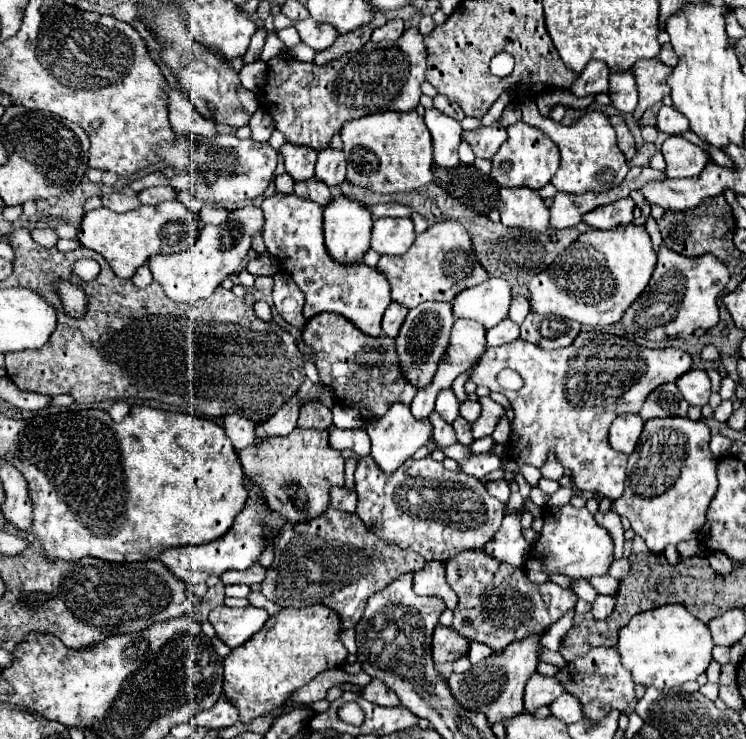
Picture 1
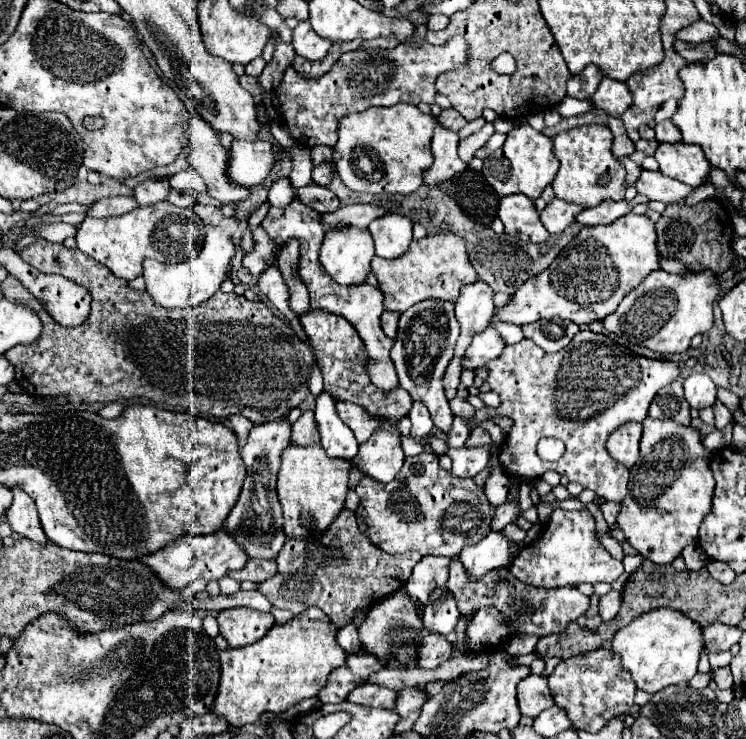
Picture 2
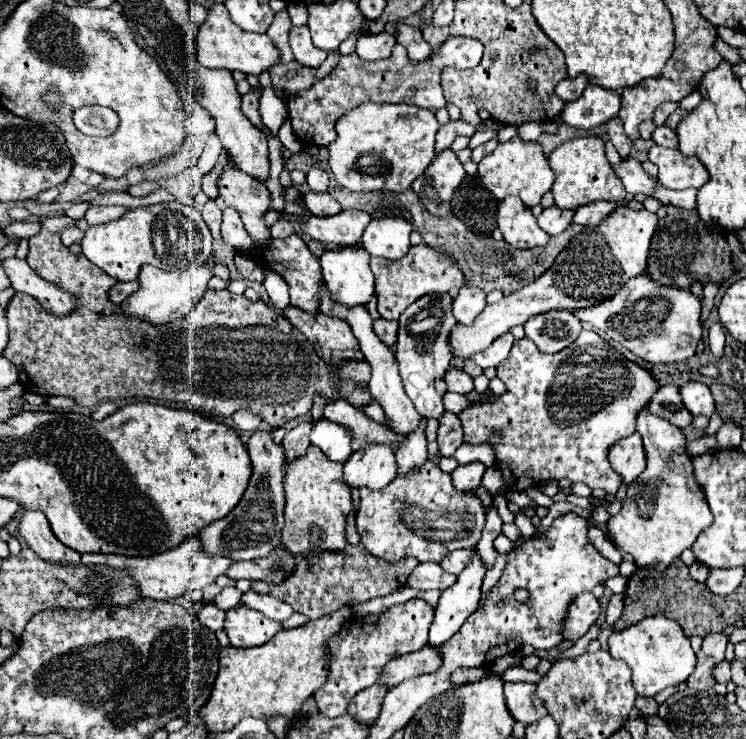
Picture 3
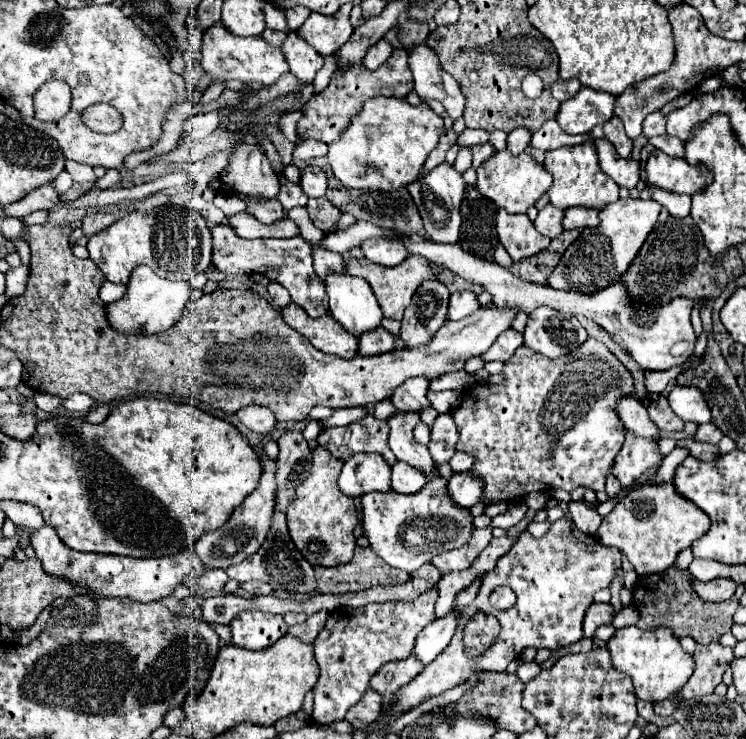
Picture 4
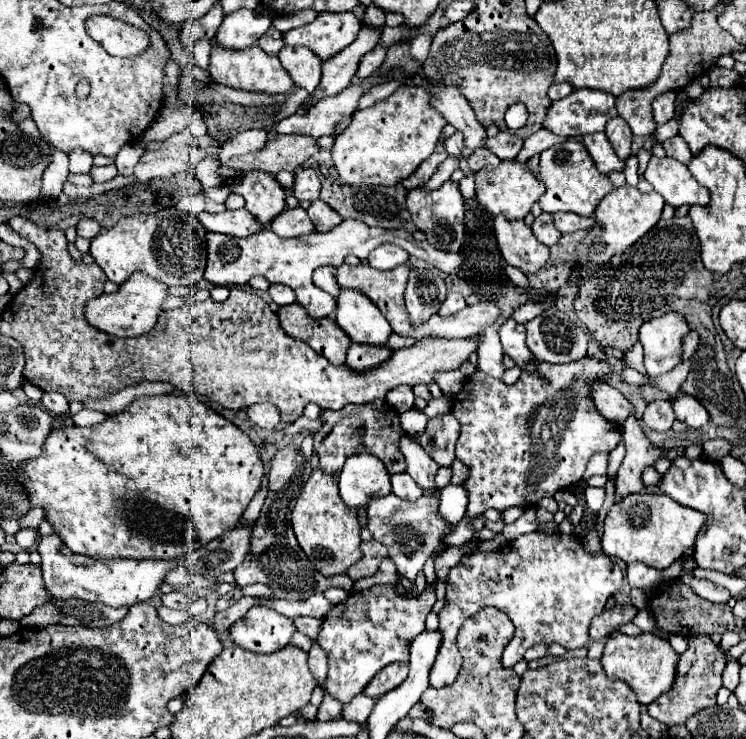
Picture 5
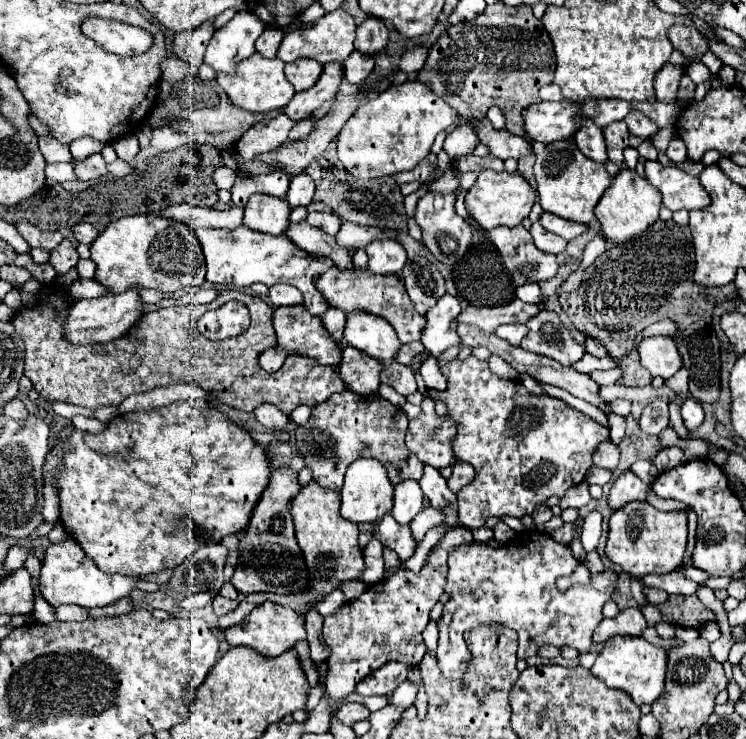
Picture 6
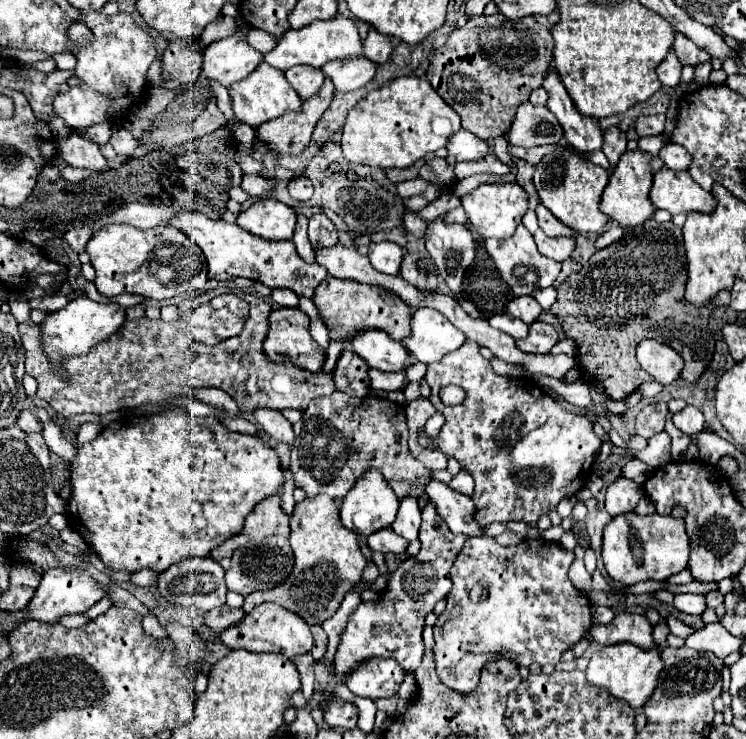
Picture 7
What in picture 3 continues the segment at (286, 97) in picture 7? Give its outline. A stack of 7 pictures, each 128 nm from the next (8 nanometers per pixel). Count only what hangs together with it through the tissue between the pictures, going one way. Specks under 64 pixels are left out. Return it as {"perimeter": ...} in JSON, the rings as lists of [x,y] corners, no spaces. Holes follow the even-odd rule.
{"perimeter":[[[216,4],[212,12],[208,12],[206,22],[198,30],[198,62],[206,68],[224,68],[224,70],[240,70],[246,76],[260,76],[264,70],[270,70],[276,62],[280,62],[280,52],[274,42],[266,34],[248,34],[240,32],[232,20],[228,20],[228,12],[224,12],[222,4]]]}

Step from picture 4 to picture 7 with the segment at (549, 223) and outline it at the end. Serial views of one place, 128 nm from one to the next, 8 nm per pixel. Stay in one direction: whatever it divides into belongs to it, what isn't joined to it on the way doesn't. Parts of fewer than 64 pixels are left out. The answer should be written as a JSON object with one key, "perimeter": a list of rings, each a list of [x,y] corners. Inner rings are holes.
{"perimeter":[[[538,230],[534,234],[534,240],[538,246],[538,252],[556,260],[556,262],[568,260],[576,248],[576,236],[572,236],[572,238],[548,238],[548,236],[544,236],[542,230]]]}

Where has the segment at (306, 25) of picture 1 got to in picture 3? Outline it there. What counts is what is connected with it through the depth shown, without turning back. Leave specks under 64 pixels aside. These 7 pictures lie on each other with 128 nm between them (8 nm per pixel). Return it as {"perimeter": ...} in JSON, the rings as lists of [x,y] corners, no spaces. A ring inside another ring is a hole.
{"perimeter":[[[292,26],[290,28],[290,48],[294,52],[294,60],[308,68],[318,68],[326,60],[326,52],[316,48],[310,40],[308,26]]]}

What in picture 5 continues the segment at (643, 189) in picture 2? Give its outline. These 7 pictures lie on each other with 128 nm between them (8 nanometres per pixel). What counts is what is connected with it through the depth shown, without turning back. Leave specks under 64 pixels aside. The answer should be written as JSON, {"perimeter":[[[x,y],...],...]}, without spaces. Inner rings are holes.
{"perimeter":[[[604,132],[584,136],[582,144],[586,146],[588,154],[592,156],[592,160],[600,172],[610,174],[612,170],[624,170],[624,162],[612,152],[612,146],[610,146]]]}

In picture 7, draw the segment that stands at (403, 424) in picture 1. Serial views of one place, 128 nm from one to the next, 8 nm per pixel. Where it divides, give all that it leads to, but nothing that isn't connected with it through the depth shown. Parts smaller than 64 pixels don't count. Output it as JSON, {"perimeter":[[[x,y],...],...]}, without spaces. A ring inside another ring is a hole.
{"perimeter":[[[364,472],[364,476],[358,480],[352,492],[348,492],[348,496],[342,500],[340,518],[348,530],[360,536],[370,536],[382,528],[392,526],[392,522],[396,520],[396,512],[398,512],[398,498],[392,492],[392,488],[388,488],[380,472]]]}

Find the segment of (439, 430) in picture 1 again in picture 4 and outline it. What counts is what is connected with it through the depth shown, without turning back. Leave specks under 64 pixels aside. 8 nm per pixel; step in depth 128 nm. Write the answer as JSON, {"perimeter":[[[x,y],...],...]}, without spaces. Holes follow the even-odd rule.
{"perimeter":[[[432,278],[424,280],[424,284],[418,286],[414,292],[414,298],[410,306],[404,312],[400,338],[404,346],[416,346],[424,344],[424,340],[430,340],[432,334],[448,320],[448,288]],[[406,380],[400,388],[396,388],[390,400],[398,410],[420,412],[422,408],[430,406],[426,392],[428,392],[428,380]]]}

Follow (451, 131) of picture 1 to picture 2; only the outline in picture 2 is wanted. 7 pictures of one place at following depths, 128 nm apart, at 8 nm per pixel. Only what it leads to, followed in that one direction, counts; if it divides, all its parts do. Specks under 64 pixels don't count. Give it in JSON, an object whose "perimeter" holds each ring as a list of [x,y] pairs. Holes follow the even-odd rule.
{"perimeter":[[[436,126],[432,138],[434,162],[424,172],[424,186],[440,186],[452,180],[456,174],[466,170],[466,164],[458,158],[458,134],[448,132],[448,128]]]}

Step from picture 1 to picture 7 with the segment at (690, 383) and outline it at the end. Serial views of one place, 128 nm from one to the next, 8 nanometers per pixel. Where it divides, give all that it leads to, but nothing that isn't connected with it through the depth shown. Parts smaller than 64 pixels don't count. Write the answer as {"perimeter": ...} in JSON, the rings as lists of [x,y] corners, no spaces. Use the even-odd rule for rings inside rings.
{"perimeter":[[[686,406],[682,412],[676,412],[672,416],[672,422],[678,430],[682,430],[684,434],[698,434],[704,430],[704,416],[698,408],[694,406]]]}

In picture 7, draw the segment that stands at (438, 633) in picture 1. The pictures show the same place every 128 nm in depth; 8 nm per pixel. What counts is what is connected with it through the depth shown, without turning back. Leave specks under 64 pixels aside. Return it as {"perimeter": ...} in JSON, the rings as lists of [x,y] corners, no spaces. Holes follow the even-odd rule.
{"perimeter":[[[368,658],[356,670],[352,670],[344,682],[354,696],[366,696],[372,700],[390,698],[398,692],[406,672],[392,658]]]}

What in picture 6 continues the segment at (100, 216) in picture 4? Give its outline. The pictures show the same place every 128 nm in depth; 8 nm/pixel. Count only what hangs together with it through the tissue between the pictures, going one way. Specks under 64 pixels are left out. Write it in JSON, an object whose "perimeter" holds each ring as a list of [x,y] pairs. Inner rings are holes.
{"perimeter":[[[76,224],[72,228],[72,232],[74,232],[74,238],[82,244],[92,244],[98,236],[98,230],[92,224]]]}

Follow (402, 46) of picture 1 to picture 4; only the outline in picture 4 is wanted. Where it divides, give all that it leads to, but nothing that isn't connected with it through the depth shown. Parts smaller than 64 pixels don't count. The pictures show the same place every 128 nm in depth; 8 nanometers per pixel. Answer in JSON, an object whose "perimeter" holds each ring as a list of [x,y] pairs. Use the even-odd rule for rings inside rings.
{"perimeter":[[[394,48],[392,56],[386,64],[382,64],[378,70],[368,72],[362,64],[356,64],[356,68],[350,68],[344,72],[344,76],[332,76],[328,88],[316,96],[302,108],[304,116],[296,124],[298,138],[314,138],[322,140],[326,144],[336,142],[340,134],[350,126],[352,116],[356,116],[362,110],[362,104],[376,96],[394,96],[394,98],[406,98],[406,94],[412,90],[412,72],[408,68],[408,58],[402,48]]]}

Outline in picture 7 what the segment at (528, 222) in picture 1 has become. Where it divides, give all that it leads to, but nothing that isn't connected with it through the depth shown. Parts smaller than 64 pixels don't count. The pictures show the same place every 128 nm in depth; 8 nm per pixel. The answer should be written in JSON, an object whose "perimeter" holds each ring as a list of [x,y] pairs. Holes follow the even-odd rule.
{"perimeter":[[[520,224],[516,228],[516,232],[506,238],[506,240],[486,240],[486,250],[498,270],[498,274],[502,276],[502,280],[510,286],[512,294],[514,296],[524,296],[524,294],[532,294],[534,290],[540,290],[540,288],[546,288],[546,286],[552,286],[554,280],[558,278],[560,274],[560,262],[556,260],[550,260],[546,256],[542,256],[538,250],[536,250],[536,244],[534,244],[534,238],[532,234]]]}

